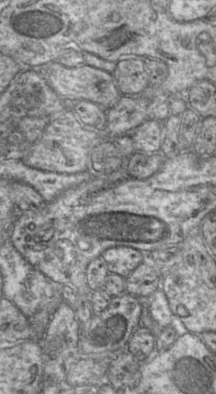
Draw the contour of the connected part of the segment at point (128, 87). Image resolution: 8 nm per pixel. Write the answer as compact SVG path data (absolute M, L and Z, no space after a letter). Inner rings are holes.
M128 56L117 61L113 77L122 95L140 95L149 85L144 57Z

